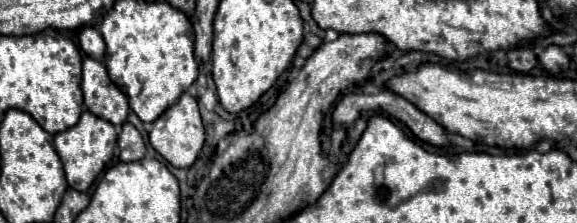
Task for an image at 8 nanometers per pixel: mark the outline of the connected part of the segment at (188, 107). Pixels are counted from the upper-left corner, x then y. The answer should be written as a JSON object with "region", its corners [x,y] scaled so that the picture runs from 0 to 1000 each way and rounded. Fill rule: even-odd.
{"region":[[[326,413],[312,430],[312,448],[295,475],[267,556],[263,583],[256,601],[263,664],[284,709],[291,717],[302,753],[329,753],[354,646],[354,565],[350,565],[350,529],[343,502],[343,466],[340,439],[329,430]]]}

